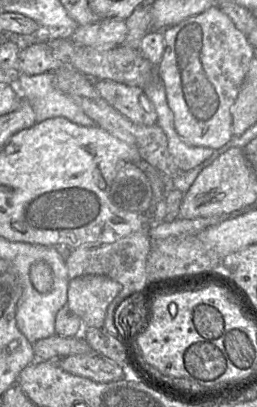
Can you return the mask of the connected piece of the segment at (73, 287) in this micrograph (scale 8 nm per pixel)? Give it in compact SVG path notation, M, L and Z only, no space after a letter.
M84 275L69 279L66 305L77 315L84 328L101 328L108 305L121 285L106 276Z

